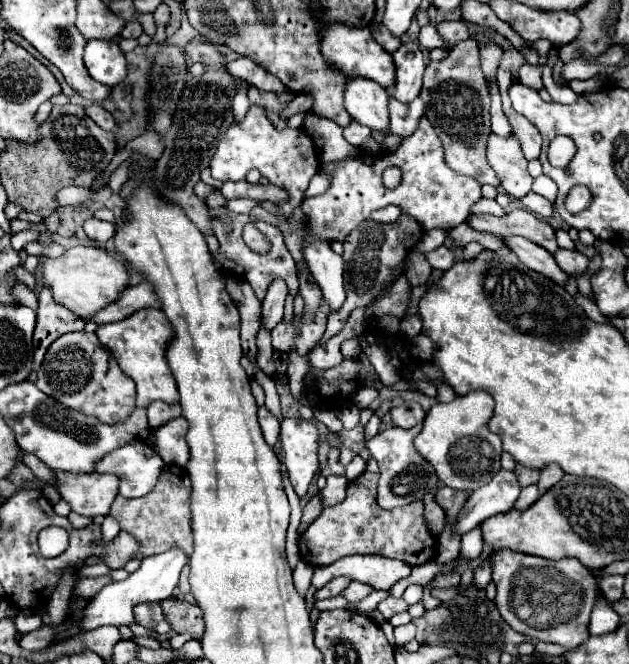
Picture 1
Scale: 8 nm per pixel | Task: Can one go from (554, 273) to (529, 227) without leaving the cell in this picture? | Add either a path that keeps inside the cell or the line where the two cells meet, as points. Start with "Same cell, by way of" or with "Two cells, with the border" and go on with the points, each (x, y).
Two cells, with the border (503, 239), (522, 236), (542, 246), (547, 252), (554, 255)

